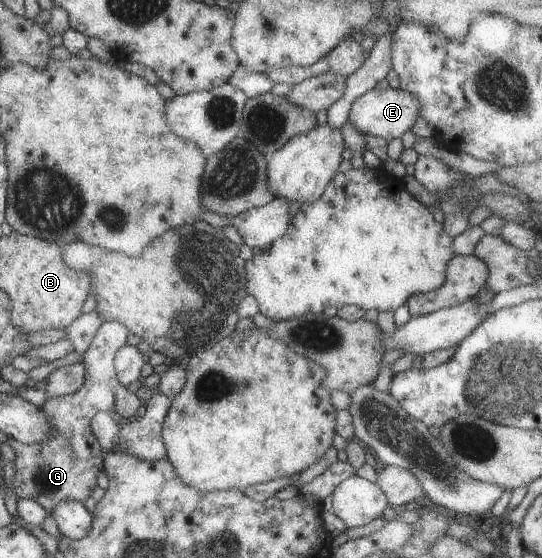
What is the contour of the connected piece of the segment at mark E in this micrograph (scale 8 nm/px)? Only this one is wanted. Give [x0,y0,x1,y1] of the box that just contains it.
[349,88,420,142]

